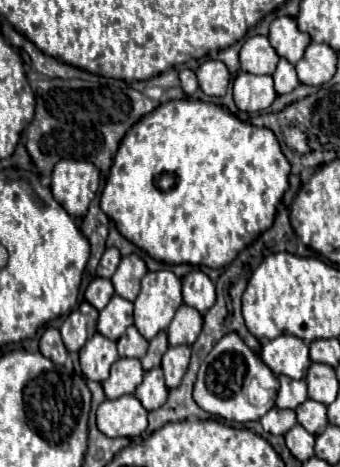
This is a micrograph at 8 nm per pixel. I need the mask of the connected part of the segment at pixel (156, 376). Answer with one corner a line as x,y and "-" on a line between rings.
162,368
148,370
148,372
144,374
142,384
136,388
134,396
142,402
142,406
144,406
146,410
156,410
156,408
160,408
160,406
166,402
166,396
168,396
168,388
166,388
166,384
164,384

